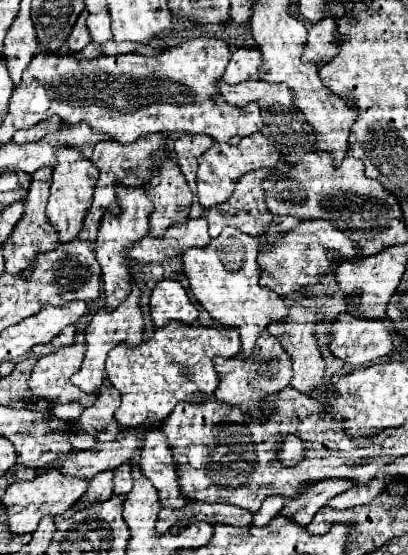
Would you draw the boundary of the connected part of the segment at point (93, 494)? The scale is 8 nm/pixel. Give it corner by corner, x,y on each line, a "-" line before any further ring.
101,472
97,474
95,478
89,480
89,488
85,490
85,496
79,500
81,504
80,509
89,506
89,504
95,504
95,502
105,502
113,496
113,472

